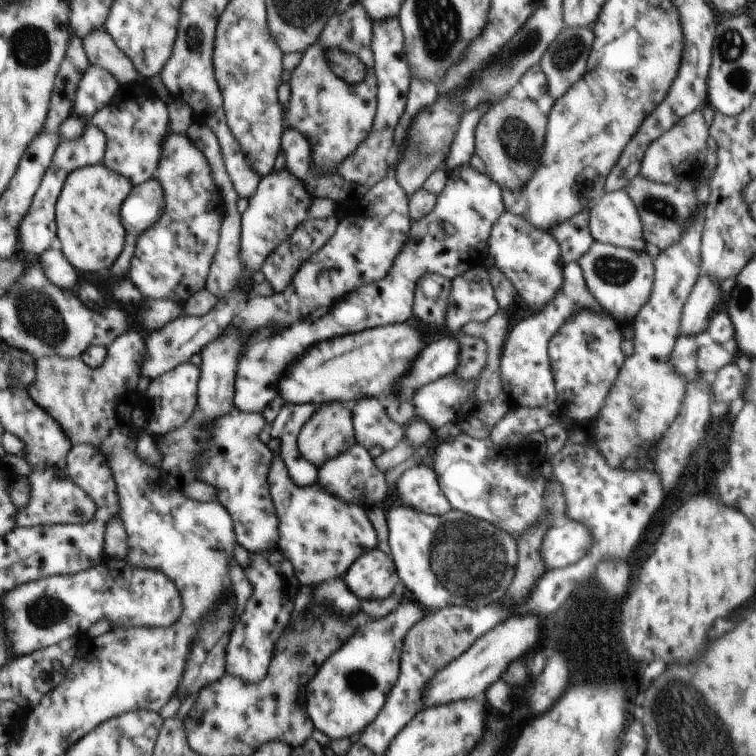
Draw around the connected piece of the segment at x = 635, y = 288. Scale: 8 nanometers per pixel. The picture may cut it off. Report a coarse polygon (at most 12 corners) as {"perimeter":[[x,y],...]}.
{"perimeter":[[594,241],[577,262],[588,292],[618,322],[648,302],[646,251]]}

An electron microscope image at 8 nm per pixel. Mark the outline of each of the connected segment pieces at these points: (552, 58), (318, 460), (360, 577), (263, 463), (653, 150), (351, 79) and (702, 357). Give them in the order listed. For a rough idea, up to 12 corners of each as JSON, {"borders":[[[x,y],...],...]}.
{"borders":[[[565,26],[541,68],[555,101],[584,76],[593,29]],[[318,408],[297,438],[318,468],[356,443],[351,409]],[[379,548],[359,556],[343,579],[360,600],[386,598],[399,582]],[[261,414],[208,428],[198,480],[216,486],[237,542],[279,548]],[[701,110],[646,149],[639,174],[674,184],[702,175],[709,128]],[[330,48],[324,56],[334,74],[356,84],[366,64],[354,54]],[[708,330],[698,333],[698,373],[711,376],[738,361]]]}

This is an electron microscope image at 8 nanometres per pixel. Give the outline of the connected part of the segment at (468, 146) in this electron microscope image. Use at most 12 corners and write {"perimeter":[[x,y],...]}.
{"perimeter":[[499,99],[468,110],[460,119],[444,169],[469,164],[476,126]]}

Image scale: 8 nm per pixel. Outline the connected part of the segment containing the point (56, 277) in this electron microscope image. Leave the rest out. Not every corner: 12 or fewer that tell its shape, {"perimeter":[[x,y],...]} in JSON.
{"perimeter":[[48,248],[37,262],[48,282],[73,290],[78,271],[60,248]]}

